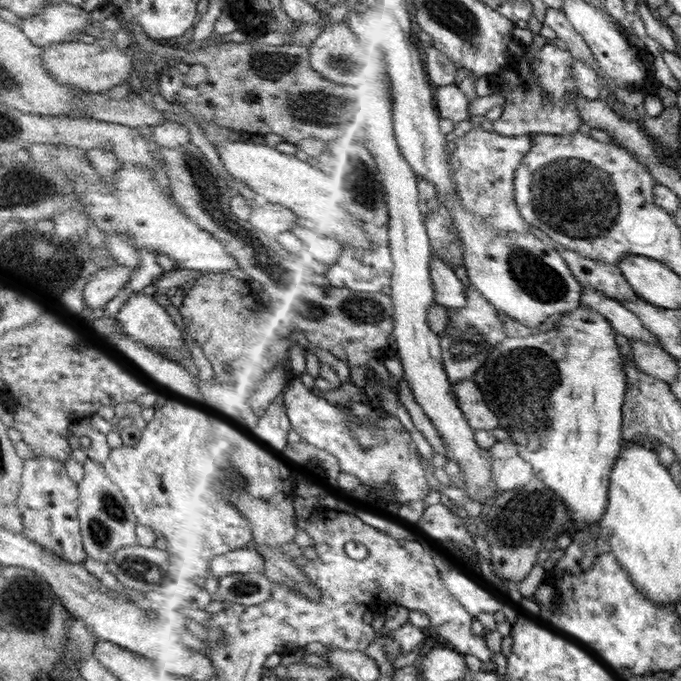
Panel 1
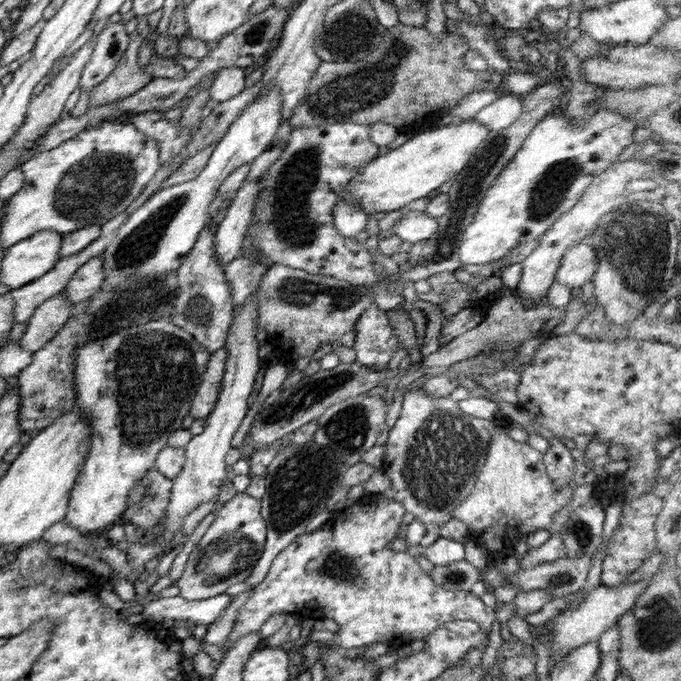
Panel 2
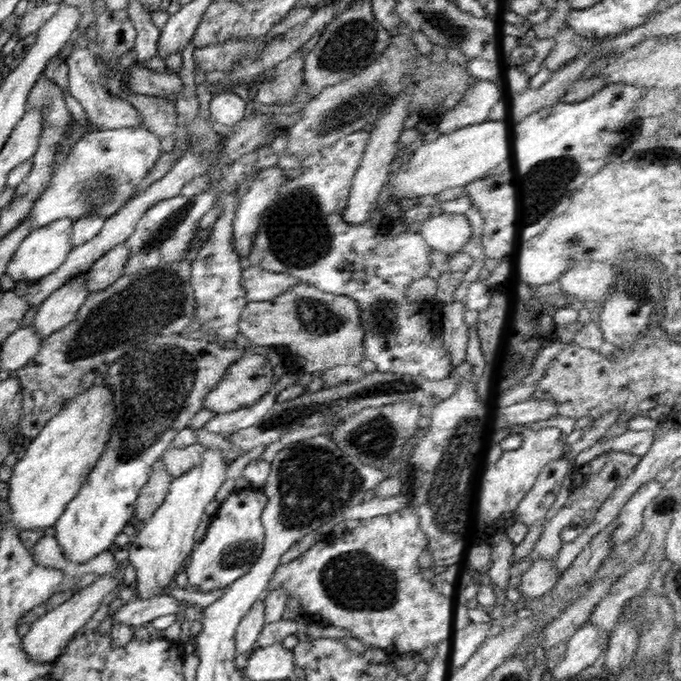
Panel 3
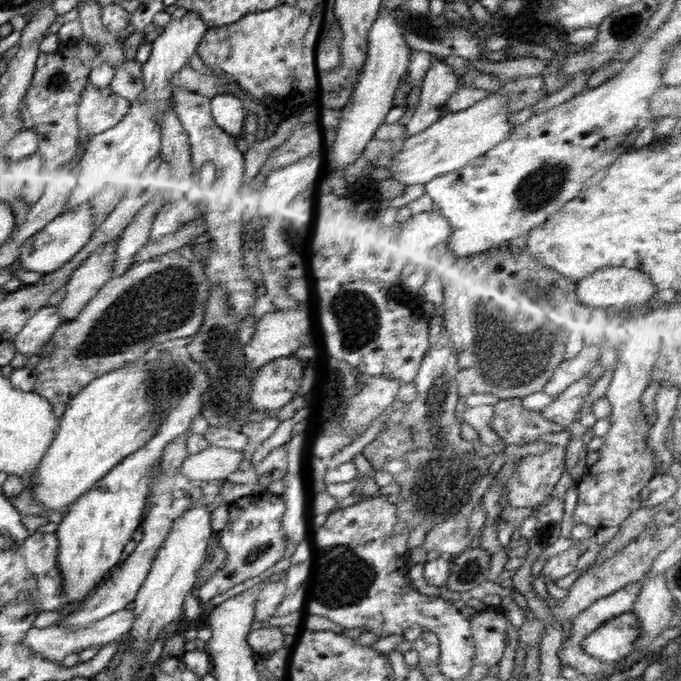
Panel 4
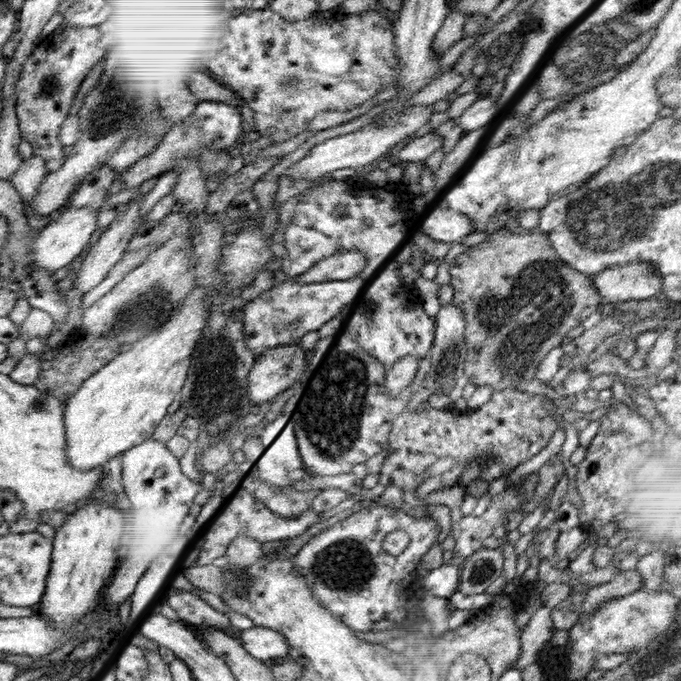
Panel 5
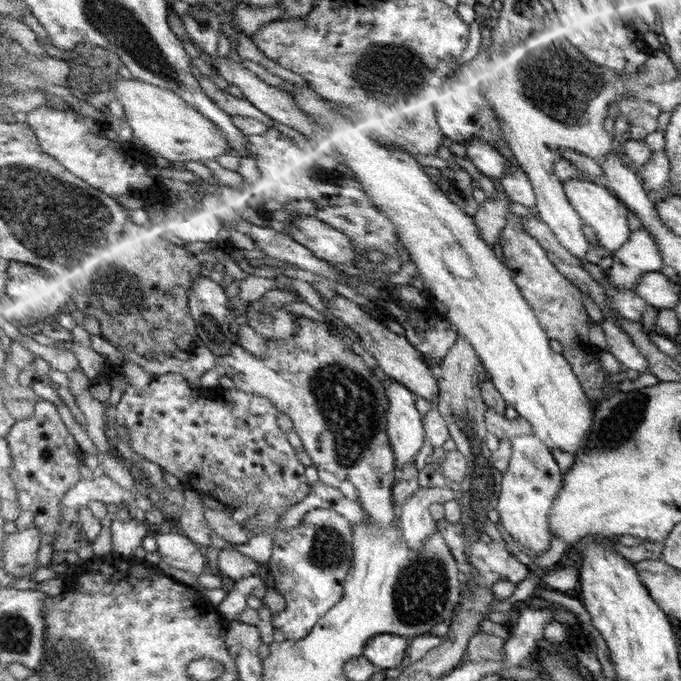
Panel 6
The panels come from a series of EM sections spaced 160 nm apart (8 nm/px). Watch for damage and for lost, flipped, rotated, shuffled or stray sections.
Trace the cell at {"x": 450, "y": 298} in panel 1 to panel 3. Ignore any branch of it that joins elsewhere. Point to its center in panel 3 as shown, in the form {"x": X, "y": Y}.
{"x": 264, "y": 190}

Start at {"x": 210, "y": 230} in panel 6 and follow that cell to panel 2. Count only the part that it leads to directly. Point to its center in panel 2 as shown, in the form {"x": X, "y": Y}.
{"x": 416, "y": 227}

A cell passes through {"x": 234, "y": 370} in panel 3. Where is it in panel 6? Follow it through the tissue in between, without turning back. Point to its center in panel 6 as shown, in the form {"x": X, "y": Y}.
{"x": 399, "y": 360}

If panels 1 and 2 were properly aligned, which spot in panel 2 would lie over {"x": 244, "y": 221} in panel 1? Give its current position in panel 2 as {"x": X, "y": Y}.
{"x": 433, "y": 222}

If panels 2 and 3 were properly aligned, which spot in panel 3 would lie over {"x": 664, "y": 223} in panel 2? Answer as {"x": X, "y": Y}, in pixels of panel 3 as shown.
{"x": 656, "y": 235}

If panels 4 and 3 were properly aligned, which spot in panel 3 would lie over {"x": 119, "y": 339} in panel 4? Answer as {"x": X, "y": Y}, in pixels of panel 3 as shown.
{"x": 111, "y": 337}

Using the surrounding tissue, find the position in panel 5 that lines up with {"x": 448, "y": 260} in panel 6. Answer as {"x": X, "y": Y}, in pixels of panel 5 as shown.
{"x": 252, "y": 256}

